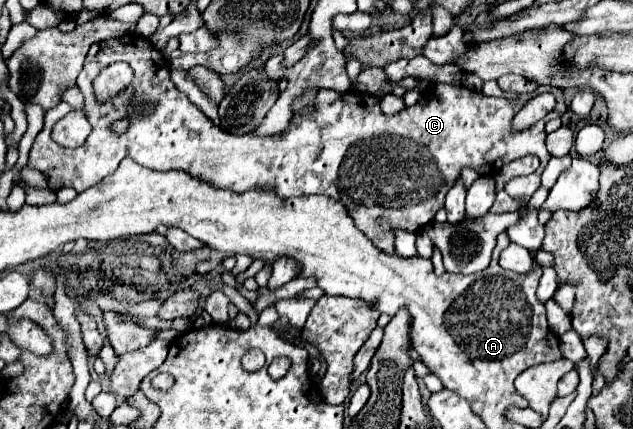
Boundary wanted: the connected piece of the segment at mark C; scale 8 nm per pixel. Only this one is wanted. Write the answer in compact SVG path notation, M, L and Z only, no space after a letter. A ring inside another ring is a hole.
M134 32L94 44L86 56L78 86L86 98L84 112L92 124L92 134L78 148L56 144L50 136L52 126L70 110L70 106L58 104L46 112L44 128L36 136L28 158L28 166L44 174L54 192L66 186L84 192L108 174L114 174L124 158L132 158L144 168L164 172L184 170L195 178L234 192L276 186L278 196L326 194L342 200L358 228L376 248L388 254L396 254L394 238L392 232L376 222L376 218L388 218L388 224L396 230L420 232L420 228L430 224L444 206L446 192L466 166L476 168L480 174L494 174L504 162L508 164L526 154L536 154L540 158L540 168L530 176L516 177L506 184L506 192L526 208L532 194L538 190L540 174L550 160L544 144L544 124L566 112L562 90L551 86L540 86L532 94L520 94L518 100L512 102L506 98L490 98L464 86L436 84L436 94L430 94L424 106L416 104L396 116L384 116L380 104L370 94L354 90L344 94L320 90L316 94L314 112L296 114L292 128L286 134L270 138L254 134L236 136L214 126L186 94L176 90L170 80L166 58L146 38L140 38ZM118 60L130 64L134 82L118 92L118 96L98 102L94 98L92 80L102 68ZM541 92L556 96L554 110L528 130L514 132L514 114L524 102ZM122 118L130 120L128 130L124 134L112 132L112 122Z

